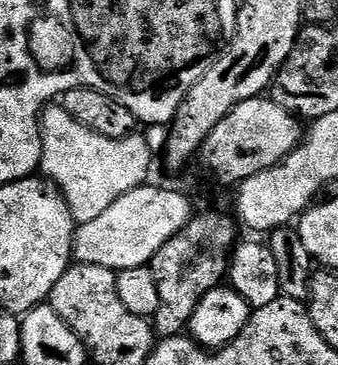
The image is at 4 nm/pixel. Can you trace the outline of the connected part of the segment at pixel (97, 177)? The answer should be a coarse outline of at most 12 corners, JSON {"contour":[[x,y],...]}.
{"contour":[[41,115],[42,177],[76,223],[148,181],[138,133],[106,138]]}

